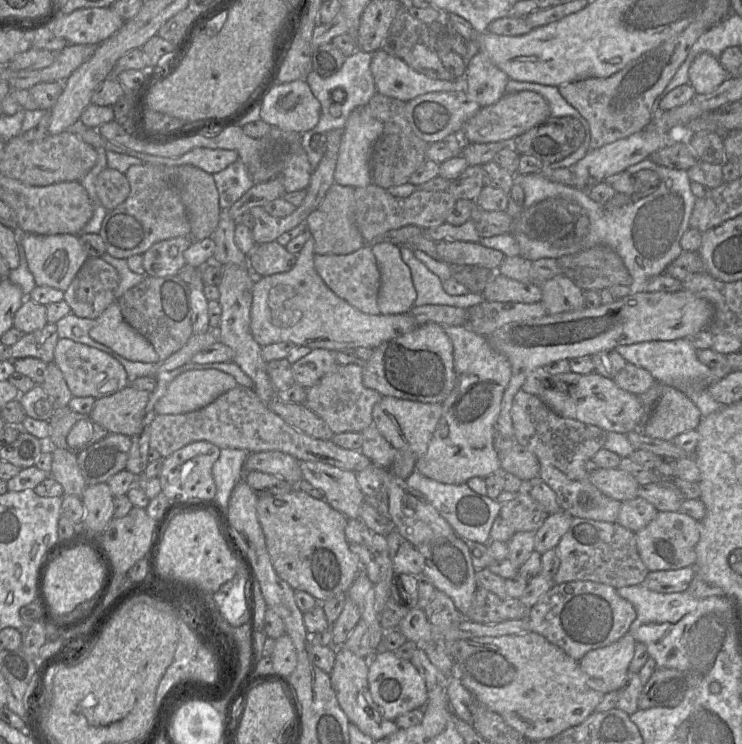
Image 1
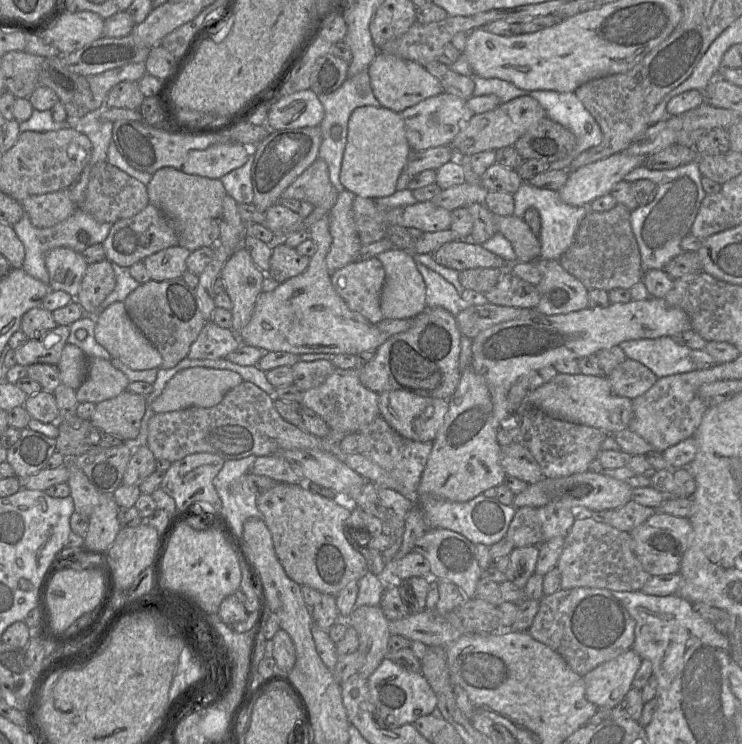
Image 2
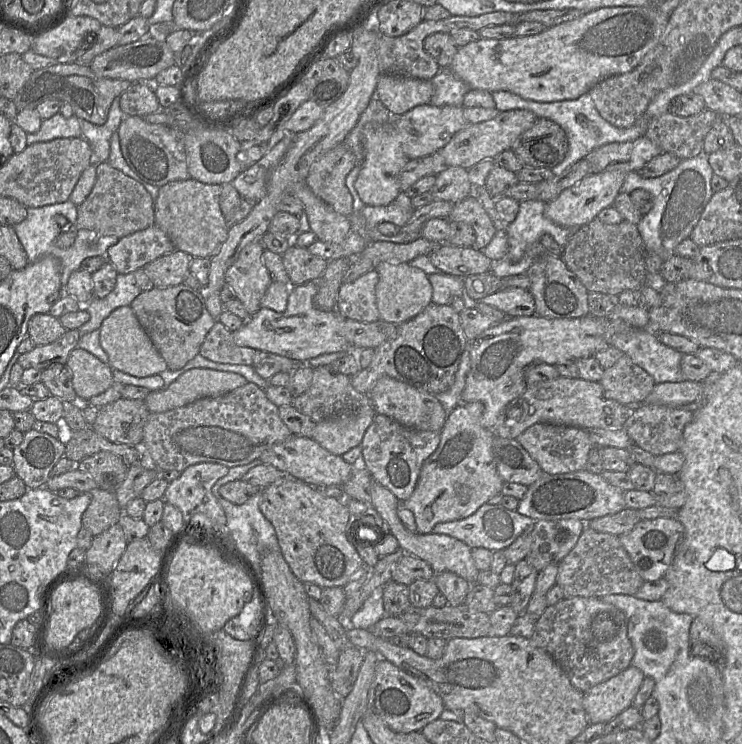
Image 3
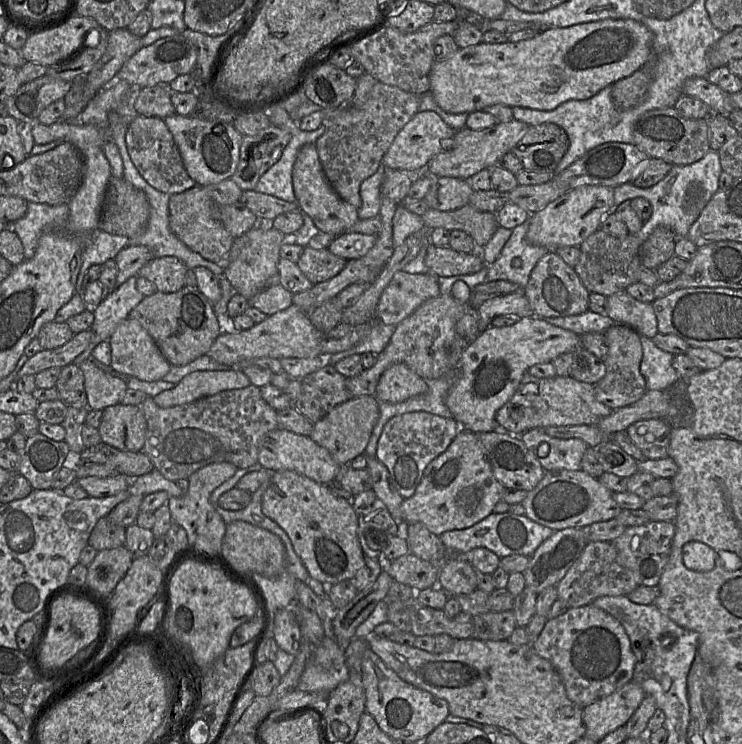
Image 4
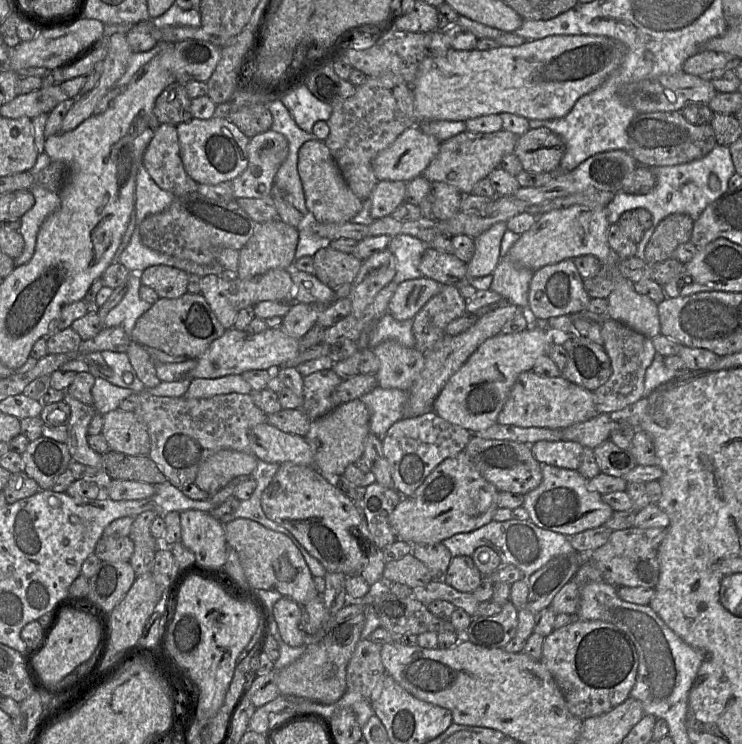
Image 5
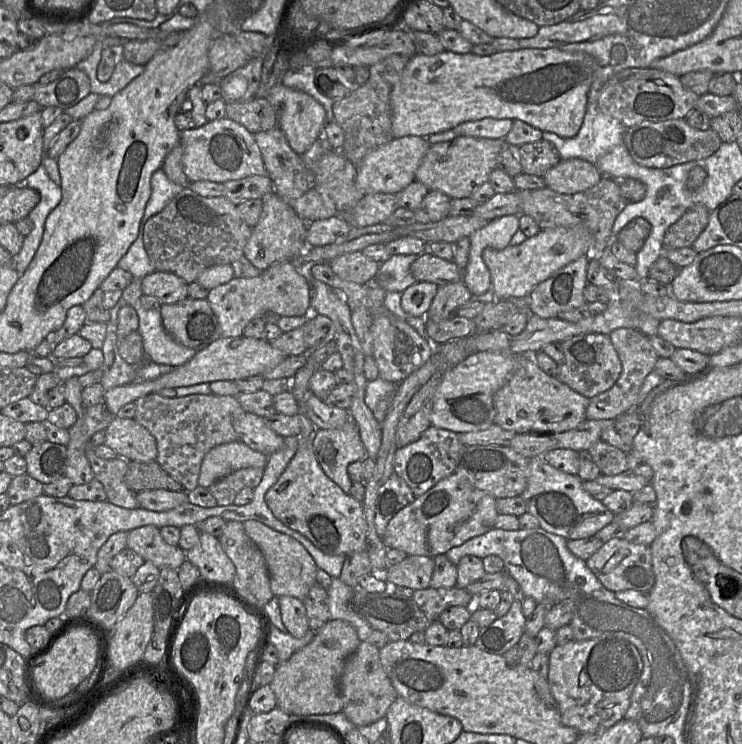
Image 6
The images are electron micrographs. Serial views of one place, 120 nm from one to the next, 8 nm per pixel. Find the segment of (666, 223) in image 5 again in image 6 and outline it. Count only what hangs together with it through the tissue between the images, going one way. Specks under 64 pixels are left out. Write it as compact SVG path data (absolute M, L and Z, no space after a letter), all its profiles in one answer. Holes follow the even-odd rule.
M697 204L673 223L666 231L663 239L663 254L665 251L684 247L692 247L693 243L706 228L710 211L702 204Z

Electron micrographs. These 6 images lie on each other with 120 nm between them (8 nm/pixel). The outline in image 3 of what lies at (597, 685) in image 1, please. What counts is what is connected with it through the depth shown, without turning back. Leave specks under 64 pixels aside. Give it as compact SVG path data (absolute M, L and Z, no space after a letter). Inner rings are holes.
M631 665L585 692L583 708L588 723L608 723L631 706L644 678L642 671Z

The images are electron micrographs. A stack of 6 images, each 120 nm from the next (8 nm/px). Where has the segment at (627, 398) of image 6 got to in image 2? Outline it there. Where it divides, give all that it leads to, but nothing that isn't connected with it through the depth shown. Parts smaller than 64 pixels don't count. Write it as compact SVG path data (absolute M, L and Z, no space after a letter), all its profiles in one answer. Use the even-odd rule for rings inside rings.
M626 359L607 376L612 393L629 399L647 392L658 377L642 363Z

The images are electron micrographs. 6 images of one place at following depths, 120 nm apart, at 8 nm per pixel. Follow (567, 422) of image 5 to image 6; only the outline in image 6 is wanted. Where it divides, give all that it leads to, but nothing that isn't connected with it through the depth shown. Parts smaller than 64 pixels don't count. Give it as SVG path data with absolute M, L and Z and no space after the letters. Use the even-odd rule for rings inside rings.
M521 354L517 358L517 368L507 383L494 395L495 424L516 434L559 433L576 428L586 420L586 410L590 399L575 392L557 377L545 373L537 364L534 354Z

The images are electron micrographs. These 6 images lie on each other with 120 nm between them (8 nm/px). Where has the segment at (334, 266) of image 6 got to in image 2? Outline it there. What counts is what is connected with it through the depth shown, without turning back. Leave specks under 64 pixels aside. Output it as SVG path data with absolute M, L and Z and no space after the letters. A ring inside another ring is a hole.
M282 241L271 244L272 253L267 277L282 283L285 280L303 273L309 263L310 257L299 254L295 248L291 248Z

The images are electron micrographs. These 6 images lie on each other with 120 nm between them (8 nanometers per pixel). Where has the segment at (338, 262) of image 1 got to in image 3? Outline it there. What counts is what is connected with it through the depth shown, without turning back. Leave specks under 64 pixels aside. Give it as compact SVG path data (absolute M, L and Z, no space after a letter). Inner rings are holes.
M376 268L361 275L353 282L344 282L340 286L337 311L346 319L359 322L380 320L376 304L376 286L379 274Z

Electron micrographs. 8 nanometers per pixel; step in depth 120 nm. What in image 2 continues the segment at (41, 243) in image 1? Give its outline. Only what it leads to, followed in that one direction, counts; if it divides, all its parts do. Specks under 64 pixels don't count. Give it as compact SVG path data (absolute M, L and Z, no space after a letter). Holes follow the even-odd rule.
M56 247L47 252L45 265L50 289L65 291L75 298L88 266L82 254L68 247Z

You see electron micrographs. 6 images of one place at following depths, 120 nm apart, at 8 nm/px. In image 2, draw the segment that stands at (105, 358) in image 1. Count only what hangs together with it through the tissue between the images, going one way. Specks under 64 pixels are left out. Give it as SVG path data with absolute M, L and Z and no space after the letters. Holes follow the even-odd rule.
M88 357L87 374L83 383L75 390L76 399L79 403L97 404L127 391L129 383L127 376L115 368L110 360Z

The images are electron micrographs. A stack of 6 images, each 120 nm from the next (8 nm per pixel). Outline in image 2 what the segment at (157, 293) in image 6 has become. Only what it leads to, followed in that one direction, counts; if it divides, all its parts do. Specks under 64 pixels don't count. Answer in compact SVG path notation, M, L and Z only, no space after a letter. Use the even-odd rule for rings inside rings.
M175 245L147 256L142 262L151 280L180 278L187 270L186 260L190 252L187 248Z

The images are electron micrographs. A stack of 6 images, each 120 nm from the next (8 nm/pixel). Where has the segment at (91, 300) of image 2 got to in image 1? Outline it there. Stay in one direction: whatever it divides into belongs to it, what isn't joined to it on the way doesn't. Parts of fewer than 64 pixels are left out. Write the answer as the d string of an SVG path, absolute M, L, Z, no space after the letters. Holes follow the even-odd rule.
M88 257L64 291L63 300L74 315L97 319L116 301L118 284L119 273L111 264L101 257Z

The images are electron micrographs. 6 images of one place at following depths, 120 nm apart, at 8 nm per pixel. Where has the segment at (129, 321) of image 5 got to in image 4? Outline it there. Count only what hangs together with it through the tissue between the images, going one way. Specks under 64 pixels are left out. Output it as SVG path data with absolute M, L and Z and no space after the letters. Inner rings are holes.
M136 277L107 292L102 301L93 307L94 321L91 326L93 341L87 350L99 342L108 341L115 329L129 317L131 310L145 297L136 287Z

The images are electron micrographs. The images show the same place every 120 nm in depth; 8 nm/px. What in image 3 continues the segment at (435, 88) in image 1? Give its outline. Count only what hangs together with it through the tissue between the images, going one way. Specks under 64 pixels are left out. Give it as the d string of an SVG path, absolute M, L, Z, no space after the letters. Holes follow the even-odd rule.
M380 74L376 86L378 99L394 117L399 117L417 106L430 104L433 94L431 80L411 77Z

